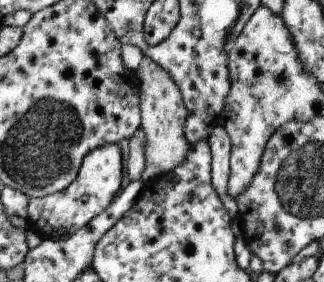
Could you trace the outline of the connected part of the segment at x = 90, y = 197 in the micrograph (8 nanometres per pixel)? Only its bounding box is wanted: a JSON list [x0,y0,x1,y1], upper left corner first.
[27,143,124,240]

